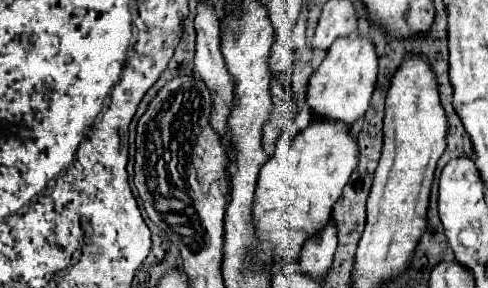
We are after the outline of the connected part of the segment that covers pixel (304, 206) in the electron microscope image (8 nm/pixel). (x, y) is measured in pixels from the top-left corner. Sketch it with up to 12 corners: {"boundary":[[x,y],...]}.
{"boundary":[[346,124],[280,135],[260,168],[254,268],[300,260],[356,164]]}

